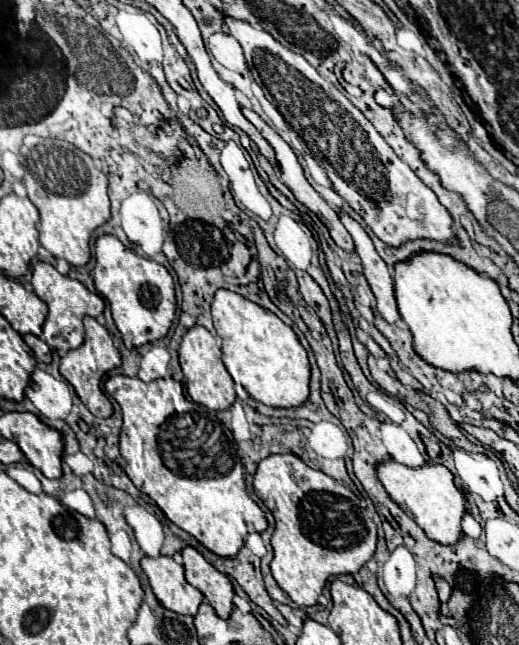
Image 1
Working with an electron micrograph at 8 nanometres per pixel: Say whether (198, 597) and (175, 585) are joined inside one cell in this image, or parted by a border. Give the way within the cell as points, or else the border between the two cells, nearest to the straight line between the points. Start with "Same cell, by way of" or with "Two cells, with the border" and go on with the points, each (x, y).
Same cell, by way of (190, 600)

